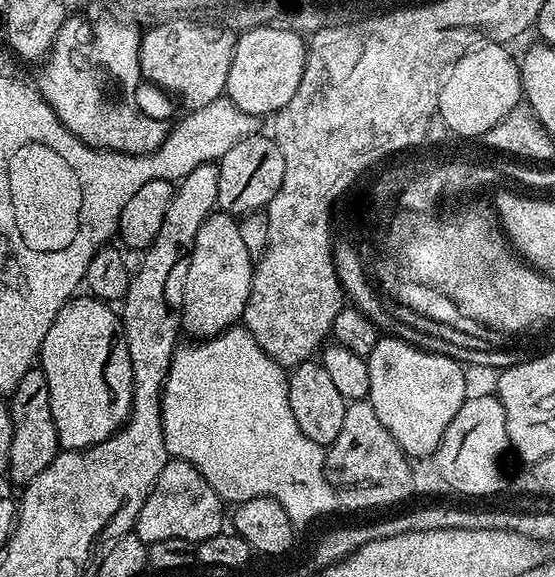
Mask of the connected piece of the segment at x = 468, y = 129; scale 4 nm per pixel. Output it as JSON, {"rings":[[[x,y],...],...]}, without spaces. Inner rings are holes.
{"rings":[[[502,43],[479,44],[446,70],[440,87],[437,116],[451,134],[481,138],[523,100],[520,65],[515,58],[514,61],[510,58],[506,49],[509,48]]]}

